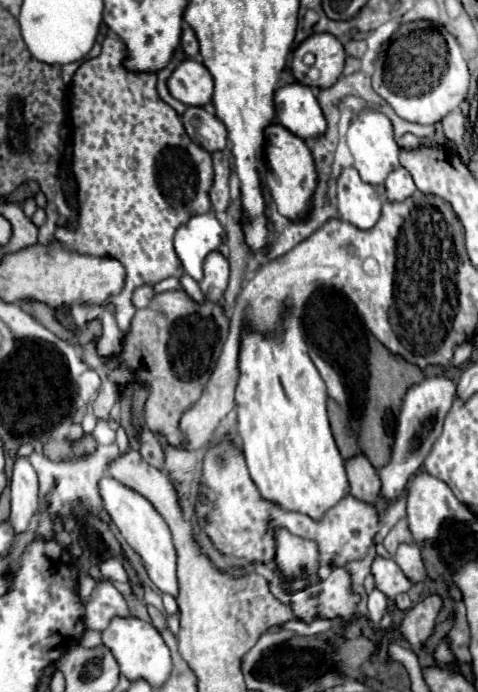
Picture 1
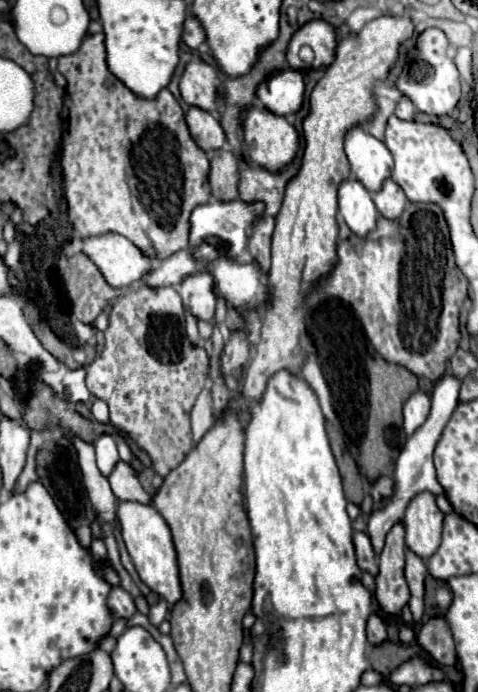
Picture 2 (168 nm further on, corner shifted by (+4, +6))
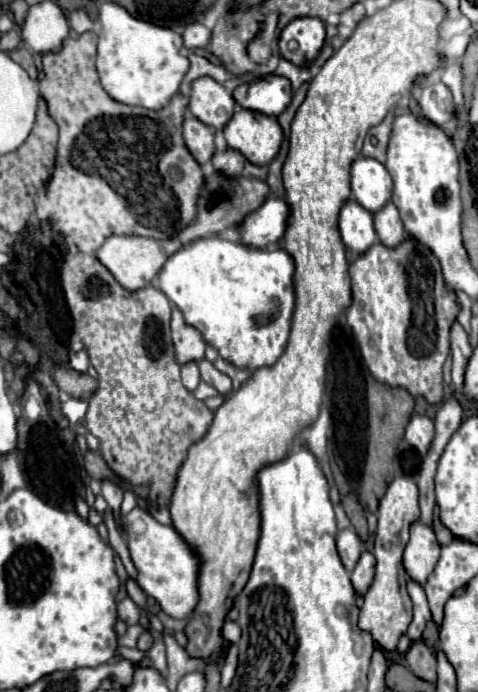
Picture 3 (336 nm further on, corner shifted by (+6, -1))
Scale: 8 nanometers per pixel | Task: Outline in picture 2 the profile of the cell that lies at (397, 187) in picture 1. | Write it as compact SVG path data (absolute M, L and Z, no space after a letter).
M392 178L384 180L380 192L376 192L372 200L384 218L398 218L406 208L406 194Z

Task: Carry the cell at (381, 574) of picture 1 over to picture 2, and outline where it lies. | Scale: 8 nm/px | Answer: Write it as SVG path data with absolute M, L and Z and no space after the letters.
M354 532L354 546L356 546L356 558L358 566L372 576L378 576L378 556L372 548L370 538L364 532Z

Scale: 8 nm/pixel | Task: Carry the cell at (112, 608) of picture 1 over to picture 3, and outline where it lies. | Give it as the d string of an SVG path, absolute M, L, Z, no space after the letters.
M126 597L126 599L122 599L122 601L118 603L118 617L120 617L126 625L136 625L138 619L140 619L140 609L138 609L138 605L136 605L130 597Z

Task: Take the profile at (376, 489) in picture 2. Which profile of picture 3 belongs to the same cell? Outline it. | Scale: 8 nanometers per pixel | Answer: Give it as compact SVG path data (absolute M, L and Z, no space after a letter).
M396 477L386 495L380 499L378 507L378 531L374 541L376 557L376 577L370 591L364 595L364 605L360 611L360 629L370 633L372 639L384 651L394 651L398 639L406 633L412 621L412 603L406 593L406 571L402 567L402 553L408 543L408 531L414 521L418 521L418 487L408 477Z

